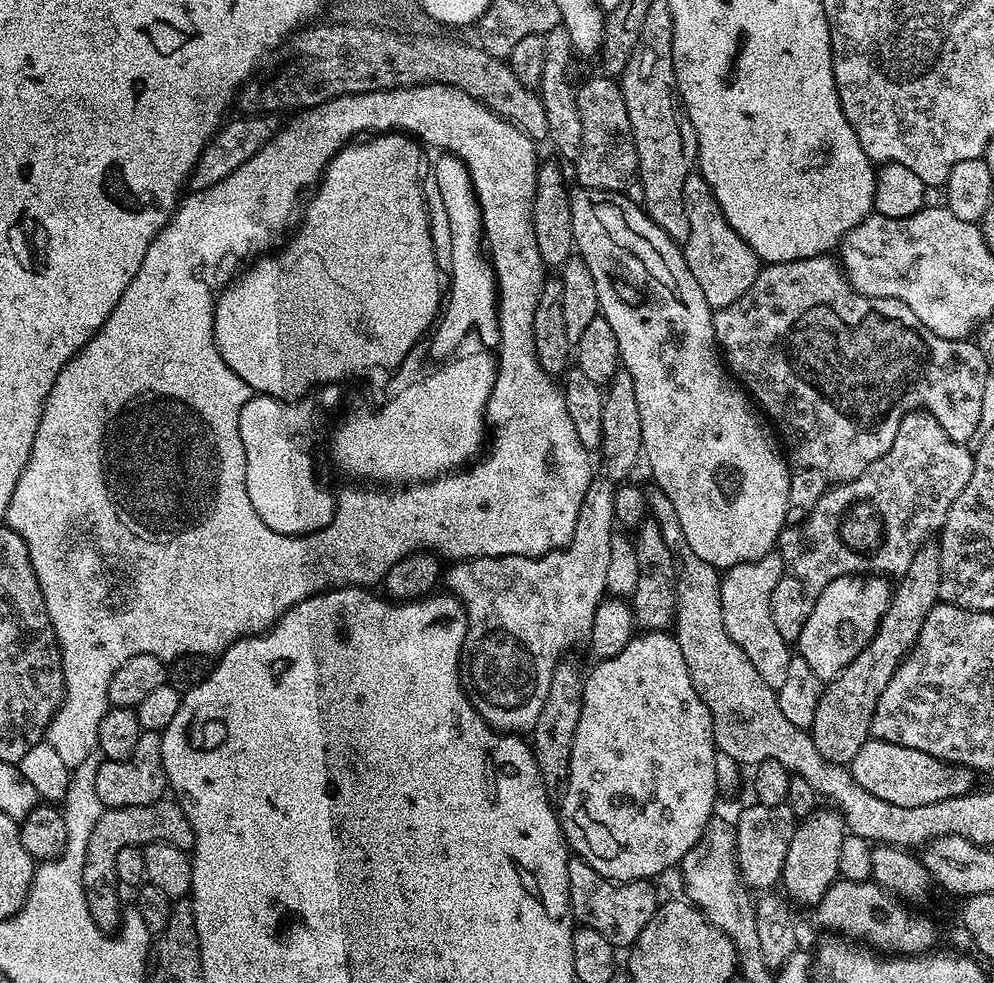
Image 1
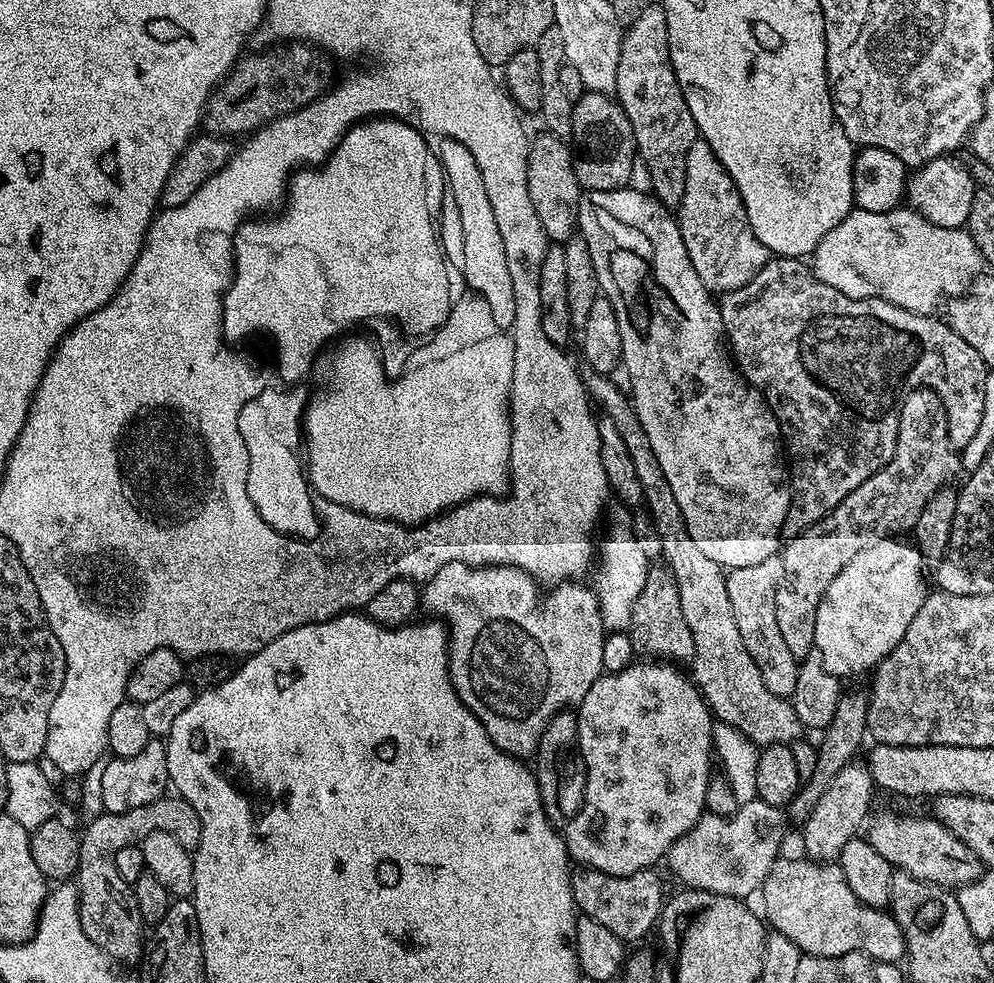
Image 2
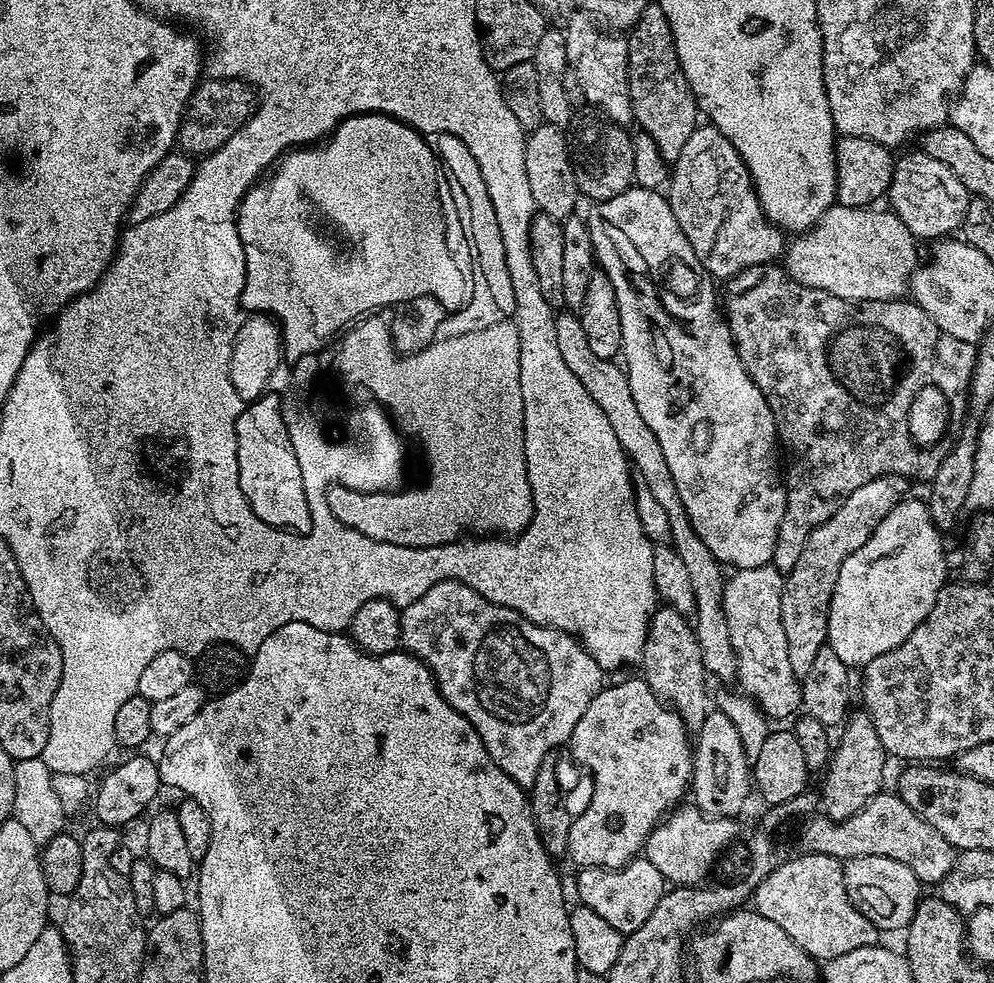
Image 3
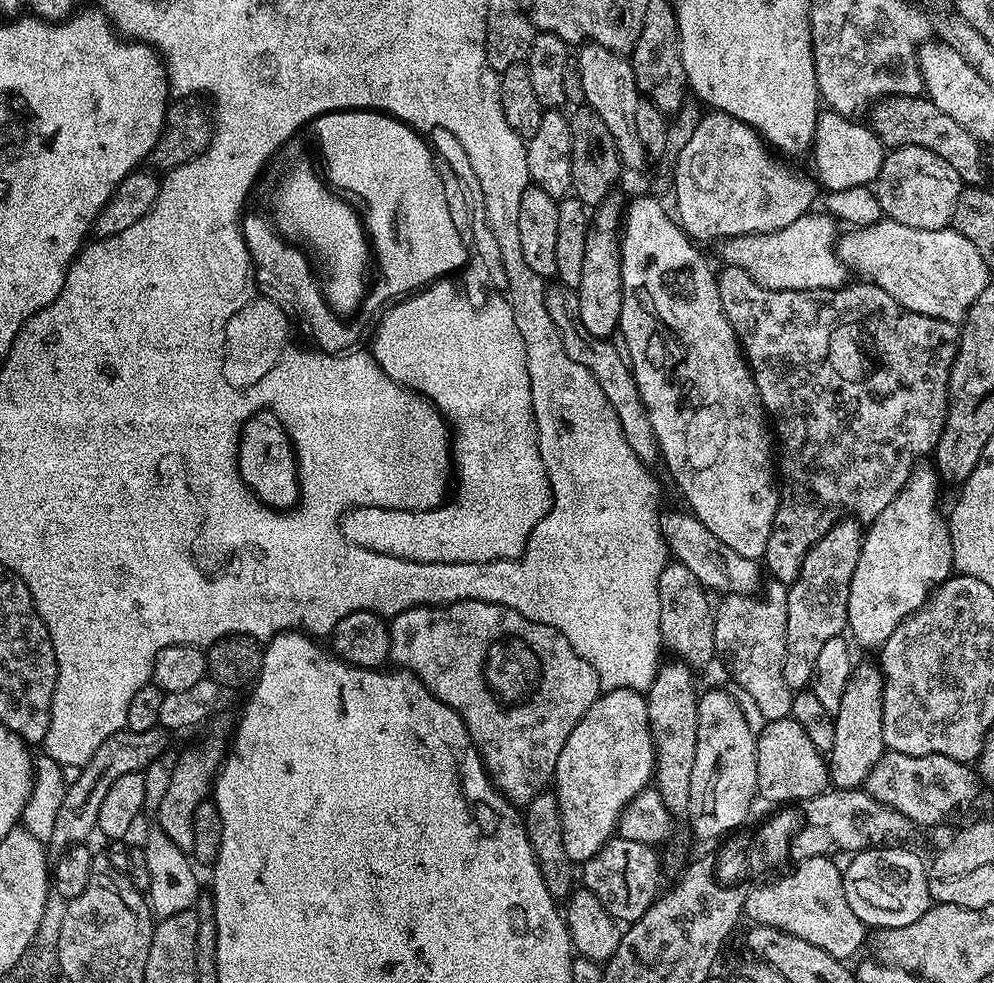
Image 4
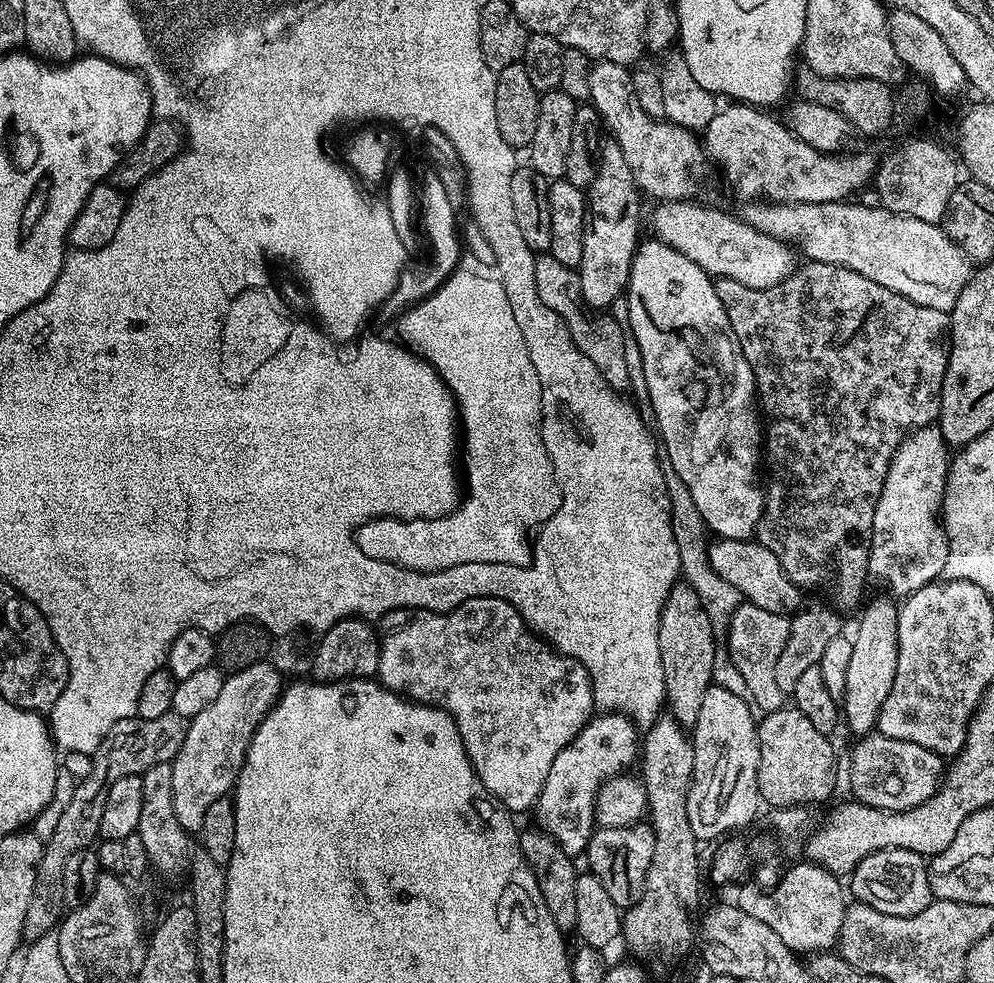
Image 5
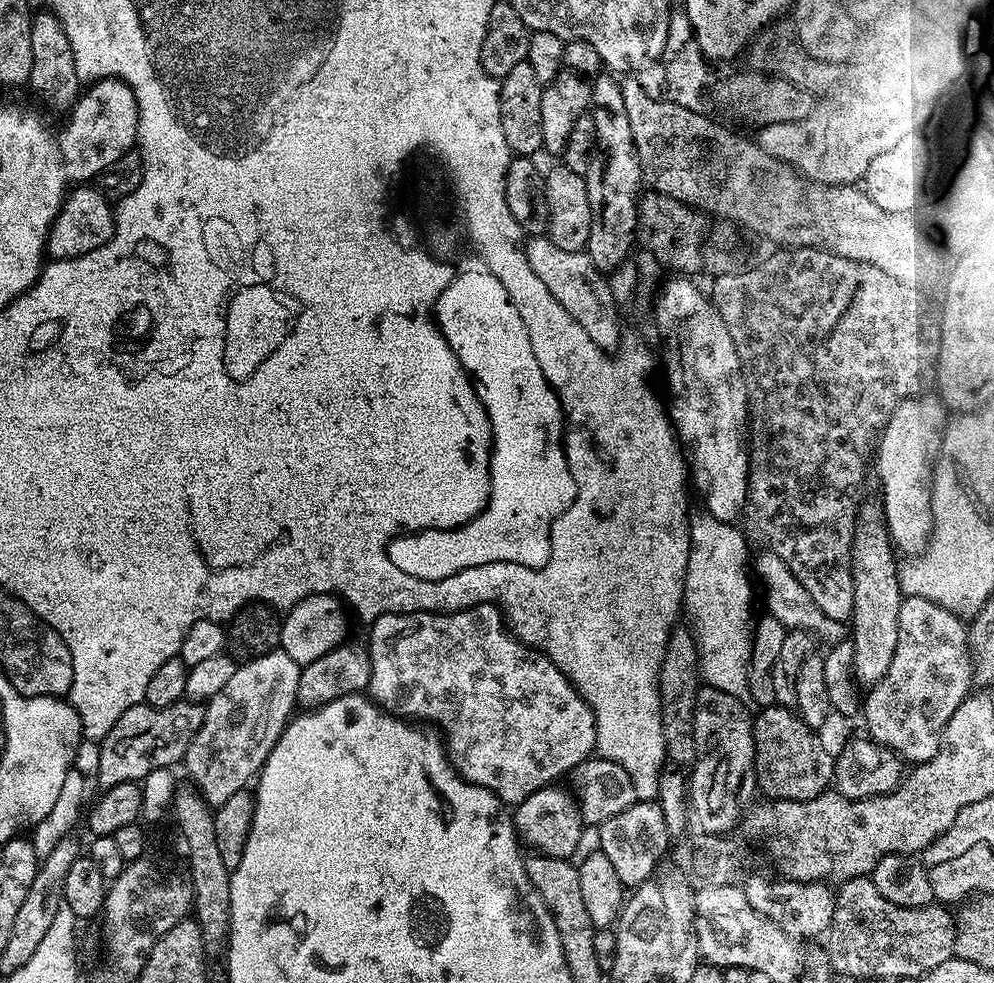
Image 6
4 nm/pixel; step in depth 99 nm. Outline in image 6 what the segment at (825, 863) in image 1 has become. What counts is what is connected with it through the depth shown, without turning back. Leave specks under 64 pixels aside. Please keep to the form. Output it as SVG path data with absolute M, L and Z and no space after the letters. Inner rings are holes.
M883 523L880 524L870 525L865 532L863 529L859 533L856 548L855 606L850 622L856 626L854 672L859 683L866 686L879 683L894 662L894 652L898 650L900 637L900 611L906 599L902 587L902 571L896 565L897 549L889 529Z

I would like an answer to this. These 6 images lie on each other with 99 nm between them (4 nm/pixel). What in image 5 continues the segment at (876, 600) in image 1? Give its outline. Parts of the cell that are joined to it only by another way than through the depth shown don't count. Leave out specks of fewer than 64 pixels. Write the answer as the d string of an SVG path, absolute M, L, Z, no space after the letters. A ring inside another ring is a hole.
M929 426L909 432L900 443L878 506L868 547L868 575L897 598L909 596L922 586L944 576L948 557L948 535L944 533L944 487L948 484L950 449L939 427Z

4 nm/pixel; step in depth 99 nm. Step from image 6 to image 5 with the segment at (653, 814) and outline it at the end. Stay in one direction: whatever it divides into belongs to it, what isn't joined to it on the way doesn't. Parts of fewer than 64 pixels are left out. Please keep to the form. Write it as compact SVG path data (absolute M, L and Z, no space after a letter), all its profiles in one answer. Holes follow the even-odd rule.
M648 822L618 826L617 828L597 827L593 831L587 850L588 866L593 876L606 886L606 894L614 906L627 910L642 898L646 886L646 870L654 858L654 834Z

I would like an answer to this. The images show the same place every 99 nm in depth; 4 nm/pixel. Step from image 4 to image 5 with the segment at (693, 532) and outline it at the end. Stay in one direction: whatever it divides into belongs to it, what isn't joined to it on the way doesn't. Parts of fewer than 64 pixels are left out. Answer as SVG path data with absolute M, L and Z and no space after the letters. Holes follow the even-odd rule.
M755 538L746 540L721 540L713 539L708 544L708 561L710 566L730 586L740 591L741 597L747 603L754 606L762 606L762 610L792 614L801 607L801 585L790 582L786 578L786 570L782 570L782 564L771 550L766 550L760 541Z

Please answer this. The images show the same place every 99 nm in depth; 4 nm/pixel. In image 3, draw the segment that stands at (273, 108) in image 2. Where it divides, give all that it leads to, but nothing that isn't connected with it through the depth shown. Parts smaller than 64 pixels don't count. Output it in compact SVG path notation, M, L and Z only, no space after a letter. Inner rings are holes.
M201 79L180 117L179 151L192 158L203 158L210 152L217 152L252 117L257 103L258 96L252 85L242 80Z

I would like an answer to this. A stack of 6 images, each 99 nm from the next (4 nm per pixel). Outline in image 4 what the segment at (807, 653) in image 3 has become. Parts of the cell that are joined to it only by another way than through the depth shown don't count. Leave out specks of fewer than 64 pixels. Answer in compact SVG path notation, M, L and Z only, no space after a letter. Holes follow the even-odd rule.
M855 518L839 520L806 554L798 578L788 585L786 602L786 658L782 678L793 690L804 690L812 683L814 661L830 638L841 635L848 626L848 587L858 562L862 525Z

